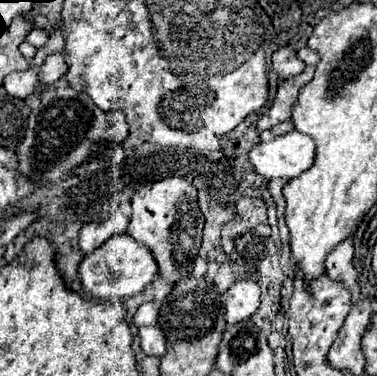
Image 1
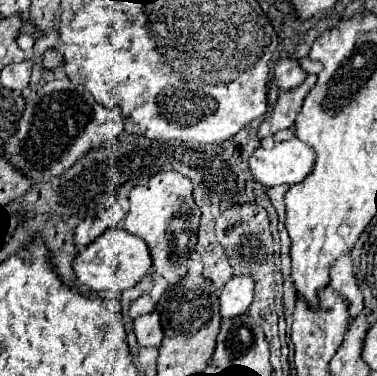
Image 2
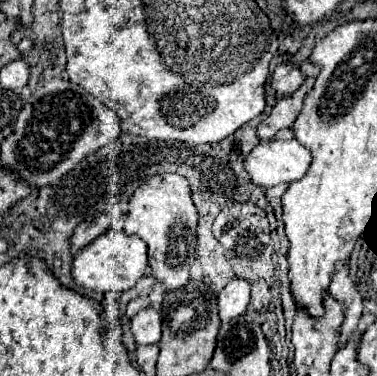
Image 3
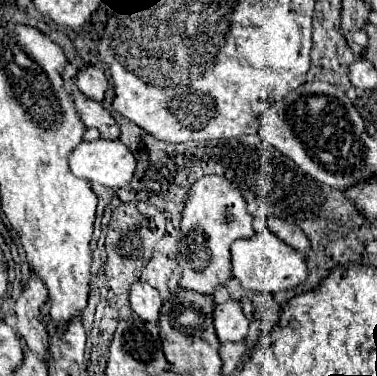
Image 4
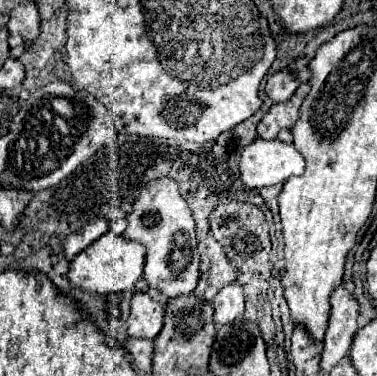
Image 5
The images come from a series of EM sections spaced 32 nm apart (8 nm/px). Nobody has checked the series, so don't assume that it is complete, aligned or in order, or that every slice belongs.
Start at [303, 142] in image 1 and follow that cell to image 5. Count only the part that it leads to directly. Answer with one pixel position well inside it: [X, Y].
[265, 163]

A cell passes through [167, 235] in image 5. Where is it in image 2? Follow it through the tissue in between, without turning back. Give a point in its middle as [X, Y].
[161, 209]

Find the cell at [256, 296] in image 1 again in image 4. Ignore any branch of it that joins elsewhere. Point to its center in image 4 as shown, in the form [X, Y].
[145, 301]

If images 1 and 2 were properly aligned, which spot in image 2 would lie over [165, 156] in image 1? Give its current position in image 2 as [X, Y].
[162, 149]

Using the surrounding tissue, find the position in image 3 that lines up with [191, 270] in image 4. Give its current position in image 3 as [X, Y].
[185, 270]

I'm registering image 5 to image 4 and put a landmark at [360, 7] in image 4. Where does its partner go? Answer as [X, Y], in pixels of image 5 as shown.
[16, 7]

